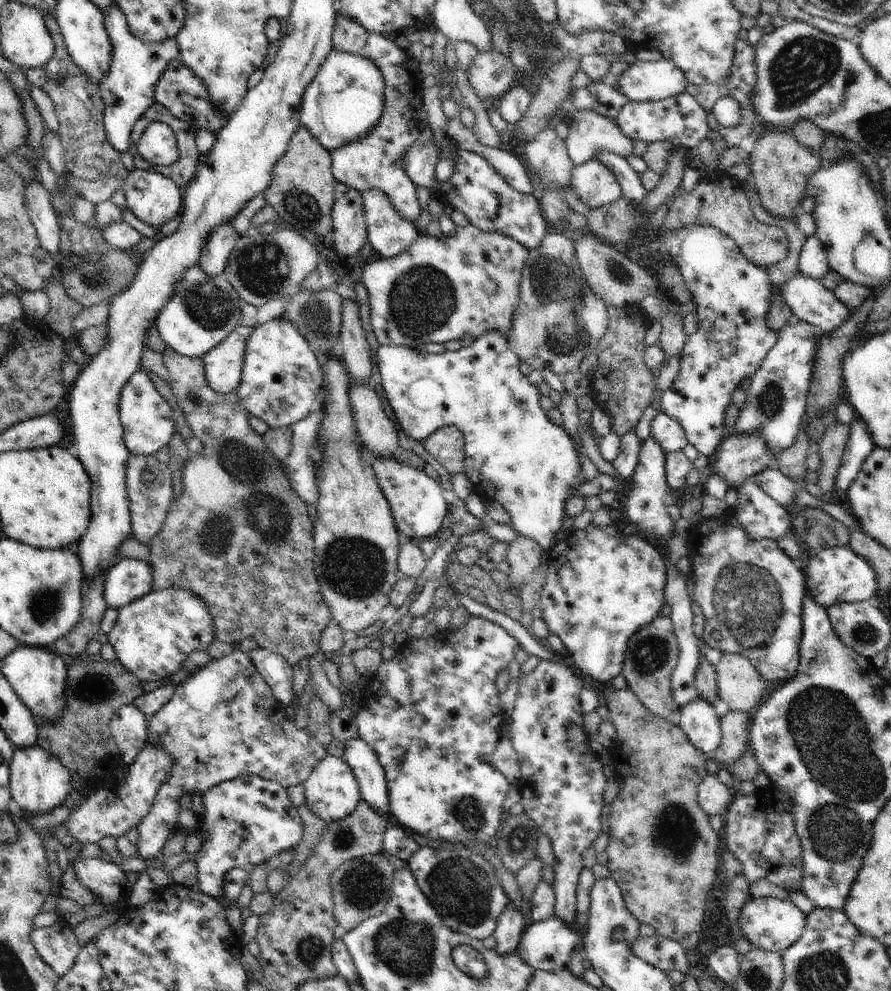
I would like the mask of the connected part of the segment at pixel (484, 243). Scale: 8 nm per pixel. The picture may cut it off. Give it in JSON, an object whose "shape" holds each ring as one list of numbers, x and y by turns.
{"shape":[[472,223,465,227,456,227,454,234,450,236,442,234,439,237,434,237,429,234,418,232,417,237,412,241,406,250,400,254,390,258,380,257,374,262,362,265,363,285,369,290,369,301,371,308,371,327,374,336,377,338,380,346,401,346,410,347,418,350,420,346,430,343,446,344,448,341,462,340,466,334,472,334,477,339,489,331,499,331,502,336,509,336,511,330,511,322,516,312,520,300,520,283,522,271,529,255,529,248,521,245,515,238,496,231,483,231]]}

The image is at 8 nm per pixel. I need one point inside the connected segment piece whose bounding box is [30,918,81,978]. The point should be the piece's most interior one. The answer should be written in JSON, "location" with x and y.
{"location":[57,944]}

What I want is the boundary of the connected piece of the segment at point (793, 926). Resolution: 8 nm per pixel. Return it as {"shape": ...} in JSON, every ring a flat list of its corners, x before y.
{"shape":[[759,897,748,899,741,908,738,920,743,936,754,948,782,953,800,938,805,929,807,916,790,899]]}

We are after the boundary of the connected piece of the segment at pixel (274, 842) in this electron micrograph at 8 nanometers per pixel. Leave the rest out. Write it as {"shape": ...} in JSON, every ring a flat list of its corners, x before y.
{"shape":[[240,775,231,781,221,782,219,785,208,789,202,796,205,813,198,822,198,830,208,831,208,840,202,840,202,849,196,854,198,866,198,882,196,888,207,895,225,902,223,876,232,868,244,869,252,872,258,864,264,864,290,848,296,848,302,842,302,819,298,815,297,806,292,804,287,789,281,784,263,779,256,775]]}

